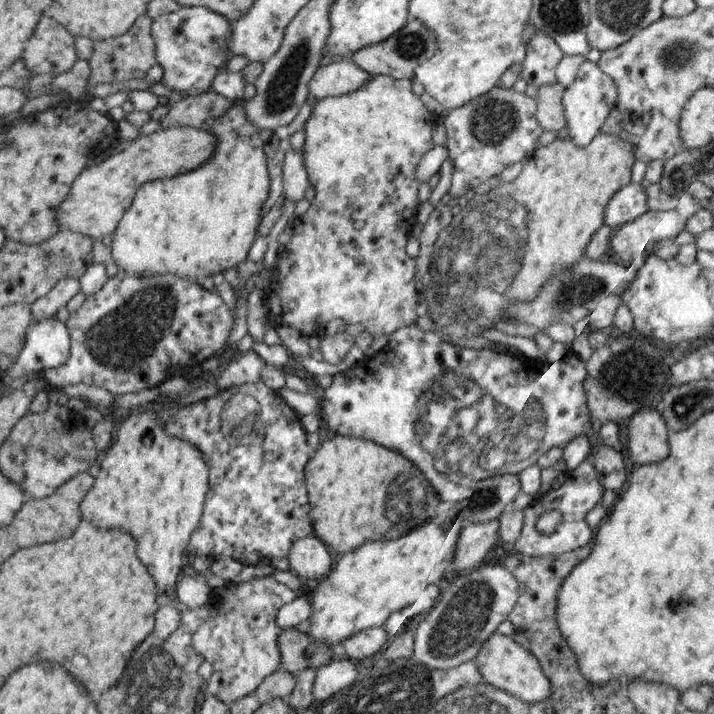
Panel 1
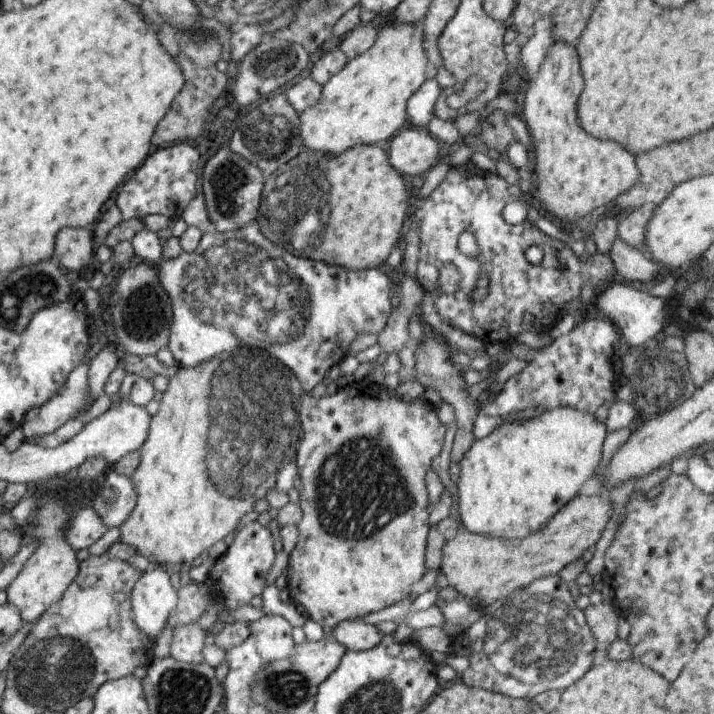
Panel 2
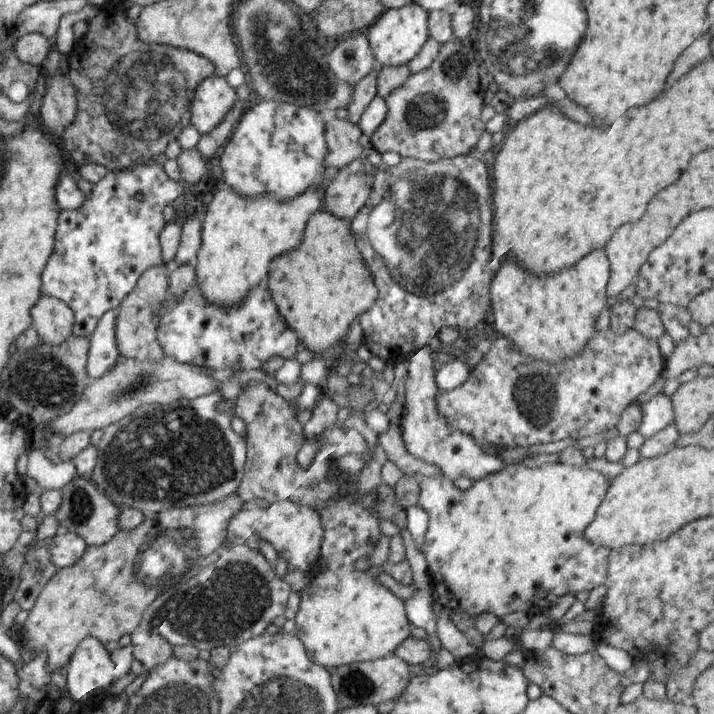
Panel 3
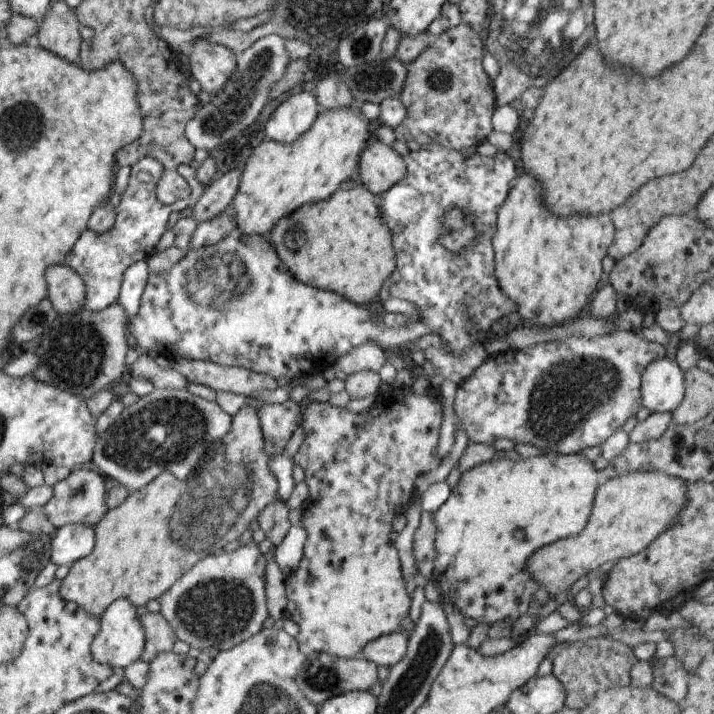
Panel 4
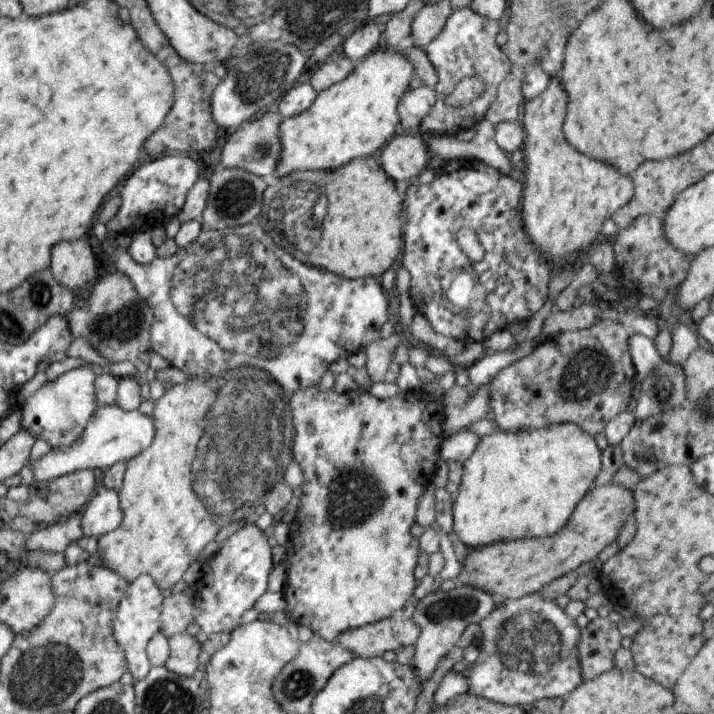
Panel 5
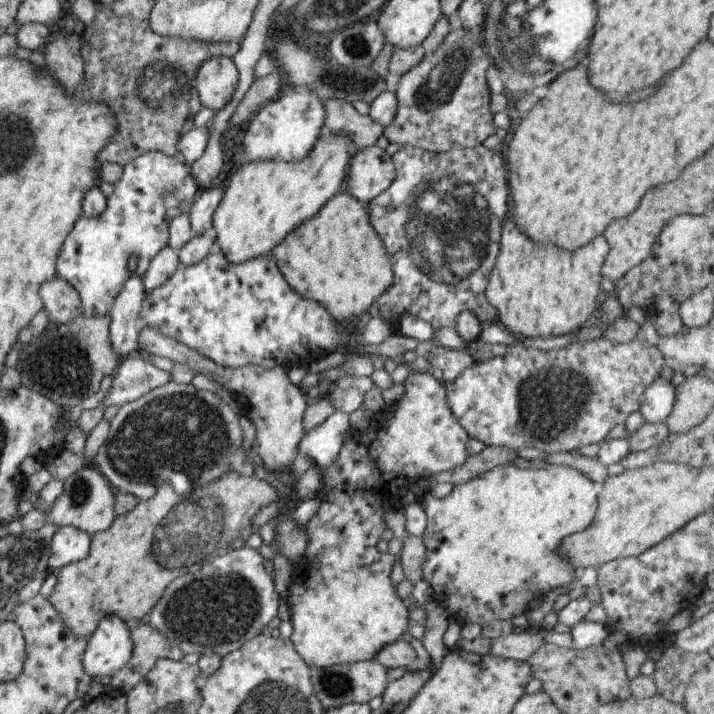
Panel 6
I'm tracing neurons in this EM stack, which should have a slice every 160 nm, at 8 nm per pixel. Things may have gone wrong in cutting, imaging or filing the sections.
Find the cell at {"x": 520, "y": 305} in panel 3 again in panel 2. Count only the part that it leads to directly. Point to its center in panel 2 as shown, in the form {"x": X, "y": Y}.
{"x": 574, "y": 173}

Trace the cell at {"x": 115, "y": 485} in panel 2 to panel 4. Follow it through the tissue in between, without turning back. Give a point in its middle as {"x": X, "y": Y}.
{"x": 73, "y": 542}

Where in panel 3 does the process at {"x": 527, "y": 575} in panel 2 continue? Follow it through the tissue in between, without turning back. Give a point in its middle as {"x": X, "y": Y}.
{"x": 647, "y": 503}

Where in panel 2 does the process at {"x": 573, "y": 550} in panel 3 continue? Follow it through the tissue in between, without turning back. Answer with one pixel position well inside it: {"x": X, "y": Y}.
{"x": 511, "y": 484}

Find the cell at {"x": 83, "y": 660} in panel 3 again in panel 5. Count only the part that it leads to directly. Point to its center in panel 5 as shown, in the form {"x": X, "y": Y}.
{"x": 139, "y": 617}

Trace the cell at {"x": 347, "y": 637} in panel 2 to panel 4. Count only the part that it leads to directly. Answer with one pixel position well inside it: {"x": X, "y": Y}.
{"x": 389, "y": 650}

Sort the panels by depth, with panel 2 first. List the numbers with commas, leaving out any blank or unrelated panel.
2, 5, 1, 4, 6, 3

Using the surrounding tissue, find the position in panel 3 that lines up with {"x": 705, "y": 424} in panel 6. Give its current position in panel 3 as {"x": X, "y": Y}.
{"x": 713, "y": 416}

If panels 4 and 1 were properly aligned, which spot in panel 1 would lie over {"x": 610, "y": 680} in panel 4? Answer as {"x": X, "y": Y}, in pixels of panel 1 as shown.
{"x": 108, "y": 35}

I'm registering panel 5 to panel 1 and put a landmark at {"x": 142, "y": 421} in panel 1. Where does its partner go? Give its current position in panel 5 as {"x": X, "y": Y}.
{"x": 563, "y": 295}

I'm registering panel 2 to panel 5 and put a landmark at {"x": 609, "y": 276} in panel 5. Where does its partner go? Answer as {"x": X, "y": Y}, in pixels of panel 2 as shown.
{"x": 609, "y": 276}

